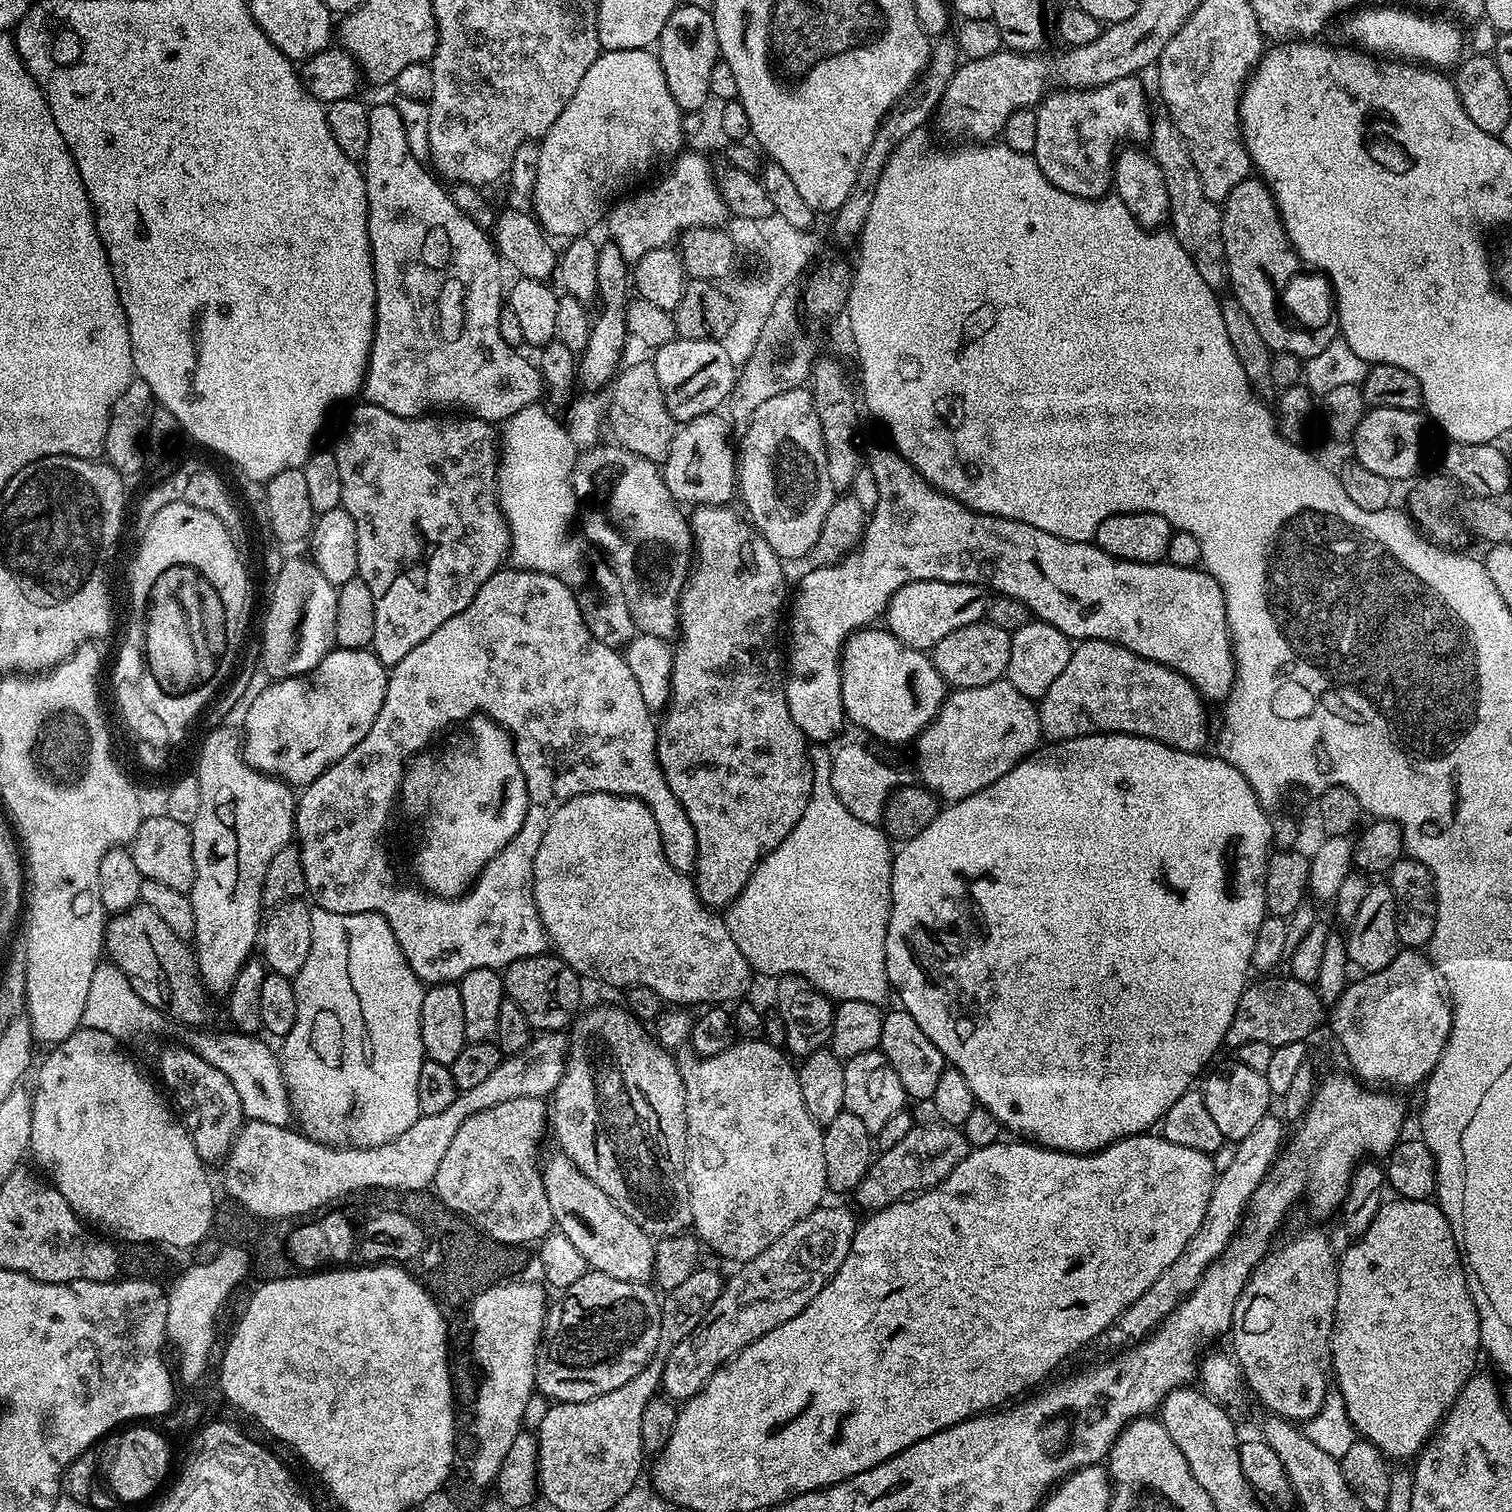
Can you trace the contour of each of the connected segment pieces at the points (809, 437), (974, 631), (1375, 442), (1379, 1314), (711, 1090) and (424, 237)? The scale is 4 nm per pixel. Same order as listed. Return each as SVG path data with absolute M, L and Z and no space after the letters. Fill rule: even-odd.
M807 387L786 390L784 394L762 402L738 440L738 496L744 499L747 515L756 531L766 538L781 561L807 557L814 542L818 542L818 534L822 534L822 522L826 522L826 514L830 514L830 506L837 495L830 483L826 446L822 442L822 422L818 422L811 391Z
M980 620L970 626L962 626L954 630L954 634L946 634L942 642L935 644L930 655L945 685L957 688L977 688L1001 679L1007 673L1010 662L1010 633L998 630L998 626Z
M1369 407L1350 441L1351 455L1374 474L1393 482L1411 481L1424 460L1424 420L1417 410ZM1421 416L1421 417L1420 417ZM1413 475L1413 476L1412 476ZM1412 476L1412 477L1411 477Z
M1392 1198L1392 1201L1381 1203L1378 1214L1374 1214L1374 1222L1370 1222L1370 1226L1364 1231L1364 1233L1358 1237L1355 1237L1351 1241L1348 1249L1341 1253L1338 1258L1338 1302L1336 1303L1336 1317L1334 1318L1334 1326L1332 1327L1332 1370L1331 1375L1334 1377L1335 1387L1338 1389L1338 1393L1341 1398L1344 1399L1346 1414L1349 1416L1349 1421L1352 1423L1352 1427L1363 1439L1369 1440L1374 1446L1378 1446L1378 1450L1384 1453L1385 1457L1391 1458L1396 1462L1404 1462L1409 1458L1415 1458L1419 1456L1425 1444L1436 1435L1441 1422L1444 1420L1444 1415L1448 1413L1448 1409L1451 1408L1452 1403L1458 1398L1458 1394L1464 1389L1464 1383L1467 1380L1471 1380L1476 1368L1476 1351L1481 1351L1482 1345L1480 1343L1480 1319L1476 1313L1476 1304L1472 1301L1472 1290L1468 1287L1468 1273L1464 1267L1464 1261L1460 1258L1460 1248L1456 1245L1456 1239L1454 1234L1450 1230L1450 1222L1446 1218L1446 1214L1440 1205L1433 1202L1431 1199L1426 1200L1401 1200L1399 1198Z
M741 1040L730 1046L730 1050L722 1050L722 1054L705 1056L695 1061L689 1068L683 1069L684 1089L686 1090L686 1130L688 1131L688 1158L684 1161L690 1202L692 1203L692 1228L695 1235L705 1245L708 1244L720 1256L728 1260L743 1262L752 1260L762 1250L774 1243L790 1226L794 1226L802 1218L810 1215L815 1208L825 1203L824 1192L829 1191L826 1182L826 1158L824 1157L824 1129L810 1118L810 1110L806 1110L806 1102L802 1102L802 1090L797 1069L792 1068L793 1061L777 1045L768 1043L767 1040Z
M373 107L368 116L369 138L362 159L362 175L368 199L368 233L370 234L372 269L376 287L376 325L372 349L368 355L368 372L364 376L363 399L374 406L382 406L382 410L390 410L390 414L399 416L427 416L439 413L441 410L455 410L460 414L476 416L479 420L506 421L518 410L537 403L545 391L545 386L544 381L540 379L540 369L535 363L530 362L524 356L519 356L521 353L510 347L503 340L502 334L498 334L498 318L502 307L502 297L506 292L506 284L500 281L502 260L497 253L495 243L485 229L479 228L473 220L466 218L466 214L462 214L462 210L458 210L458 206L454 206L451 191L429 171L425 161L414 158L406 142L406 126L402 126L402 118L398 118L395 107L376 109Z

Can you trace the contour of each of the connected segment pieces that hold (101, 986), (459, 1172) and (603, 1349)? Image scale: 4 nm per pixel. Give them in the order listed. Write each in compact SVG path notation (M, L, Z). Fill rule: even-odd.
M101 962L90 978L90 991L86 994L86 1010L82 1010L82 1025L90 1030L102 1030L115 1036L121 1042L132 1040L135 1036L156 1036L166 1025L166 1017L154 1010L130 986L126 974L111 962Z
M510 1098L510 1102L502 1102L498 1106L490 1106L486 1110L481 1111L482 1114L480 1116L476 1115L475 1119L466 1118L466 1122L462 1122L462 1126L458 1128L458 1134L454 1134L454 1138L450 1141L450 1148L446 1150L446 1155L442 1158L442 1162L438 1166L438 1174L436 1175L436 1194L437 1197L441 1199L446 1199L448 1204L455 1205L455 1208L464 1209L466 1212L470 1212L473 1216L476 1216L477 1220L480 1220L481 1224L484 1224L485 1228L488 1228L489 1232L492 1232L493 1236L499 1236L502 1240L513 1240L516 1245L525 1246L534 1242L534 1222L538 1222L538 1188L544 1188L544 1177L542 1175L541 1165L536 1164L536 1147L540 1144L540 1139L543 1138L544 1132L546 1136L546 1129L550 1124L550 1112L546 1107L544 1100L539 1100L538 1098Z
M591 1270L584 1272L578 1282L563 1289L560 1304L553 1303L547 1309L543 1340L537 1354L535 1391L552 1402L584 1403L609 1394L634 1378L656 1356L661 1301L655 1294L648 1284L626 1282Z

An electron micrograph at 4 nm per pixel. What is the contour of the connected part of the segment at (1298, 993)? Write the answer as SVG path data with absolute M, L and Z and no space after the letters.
M1272 974L1267 978L1260 978L1260 981L1255 984L1255 982L1249 983L1244 989L1242 998L1238 998L1238 1010L1234 1010L1234 1022L1230 1022L1230 1030L1226 1034L1224 1039L1225 1045L1229 1049L1235 1050L1242 1046L1242 1042L1266 1042L1270 1047L1277 1048L1278 1046L1286 1046L1286 1042L1298 1042L1299 1040L1307 1041L1309 1039L1308 1035L1315 1030L1316 1027L1320 1024L1320 1019L1325 1019L1326 1016L1326 1006L1318 998L1315 987L1311 984L1303 984L1297 980L1292 979L1291 975L1283 974L1284 976L1276 976L1280 974Z

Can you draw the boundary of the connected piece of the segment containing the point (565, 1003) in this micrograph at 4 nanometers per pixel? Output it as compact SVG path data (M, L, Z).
M545 954L543 956L531 956L522 958L518 962L508 965L503 969L504 991L507 999L512 1000L526 1014L529 1025L540 1032L558 1032L567 1029L571 1025L574 1017L581 1011L580 1005L580 984L581 977L577 976L571 966L560 959L555 954Z

